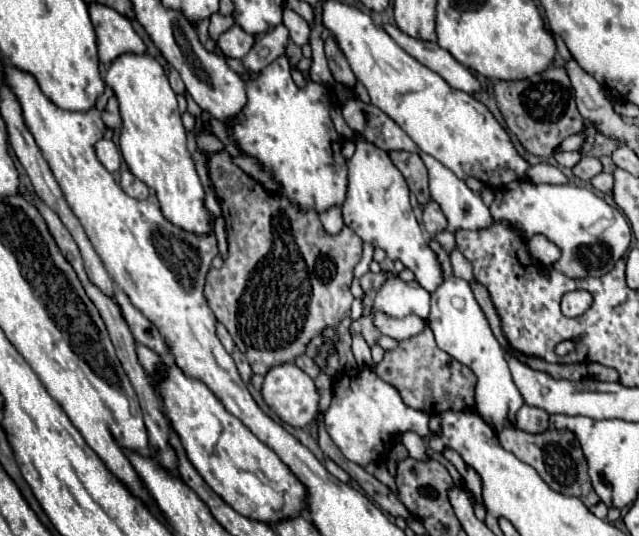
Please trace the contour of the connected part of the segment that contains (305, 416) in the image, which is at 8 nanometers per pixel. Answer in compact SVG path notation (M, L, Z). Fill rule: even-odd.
M285 363L285 365L273 367L265 375L261 395L263 395L263 401L269 405L269 409L281 421L285 421L293 427L307 427L315 419L315 407L319 401L319 395L315 391L315 383L307 373L299 371L299 367L295 367L295 363Z

